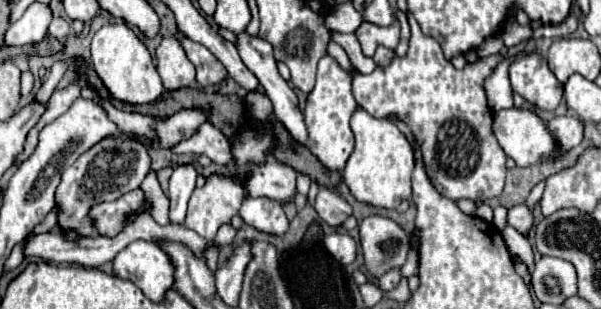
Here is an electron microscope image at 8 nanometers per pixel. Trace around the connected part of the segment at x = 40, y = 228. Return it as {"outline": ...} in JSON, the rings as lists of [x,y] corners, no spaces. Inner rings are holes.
{"outline":[[[55,205],[54,208],[47,214],[46,218],[35,226],[35,228],[31,231],[31,233],[27,236],[27,238],[51,231],[58,223],[57,223],[57,213],[58,207]]]}

